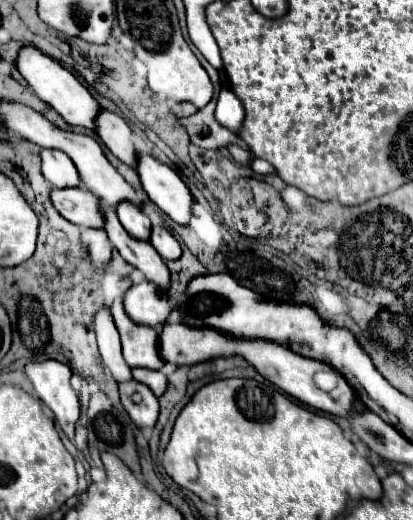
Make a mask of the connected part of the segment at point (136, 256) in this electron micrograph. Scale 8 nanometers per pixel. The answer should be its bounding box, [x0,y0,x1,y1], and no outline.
[103,209,171,291]

